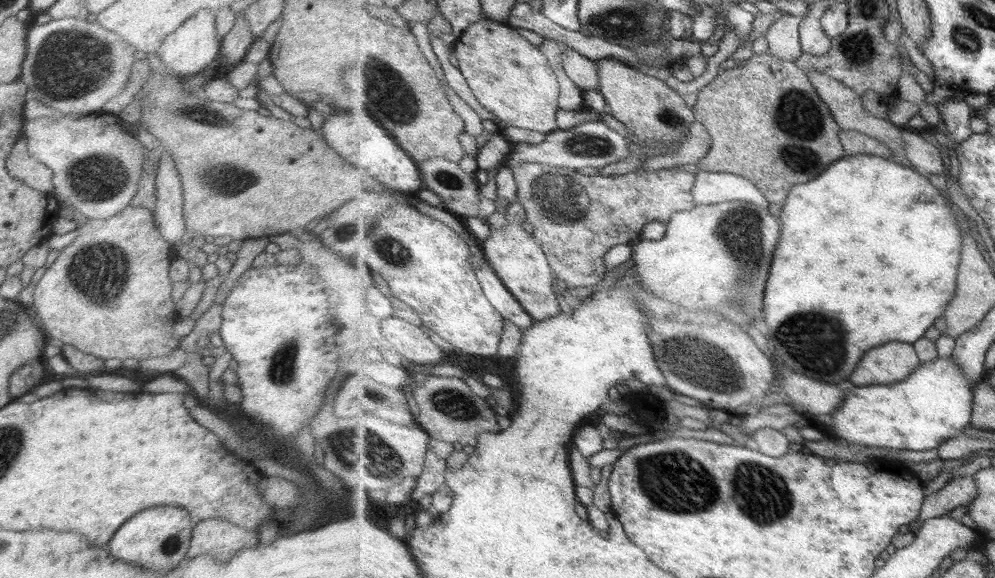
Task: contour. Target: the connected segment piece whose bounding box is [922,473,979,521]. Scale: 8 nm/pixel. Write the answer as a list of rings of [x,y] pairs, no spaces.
[[[978,473],[972,474],[972,476],[962,476],[958,479],[952,478],[948,486],[932,495],[932,498],[928,496],[922,518],[926,521],[938,518],[960,508],[960,506],[975,502],[979,496],[976,475]]]

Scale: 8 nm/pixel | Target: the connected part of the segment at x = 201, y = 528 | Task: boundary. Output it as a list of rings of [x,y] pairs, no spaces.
[[[202,520],[193,527],[188,558],[196,558],[200,554],[212,554],[218,562],[228,562],[242,548],[254,548],[259,543],[258,530],[246,530],[234,526],[226,520]]]

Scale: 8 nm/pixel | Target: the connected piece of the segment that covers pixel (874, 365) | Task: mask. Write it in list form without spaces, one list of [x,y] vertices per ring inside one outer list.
[[[888,342],[864,356],[852,380],[856,386],[899,384],[908,380],[922,366],[914,344]]]

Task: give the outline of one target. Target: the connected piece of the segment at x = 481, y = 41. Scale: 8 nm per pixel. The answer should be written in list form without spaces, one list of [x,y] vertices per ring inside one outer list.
[[[485,18],[458,38],[454,54],[475,96],[501,121],[546,134],[559,129],[559,73],[541,46],[534,46],[516,28]]]

